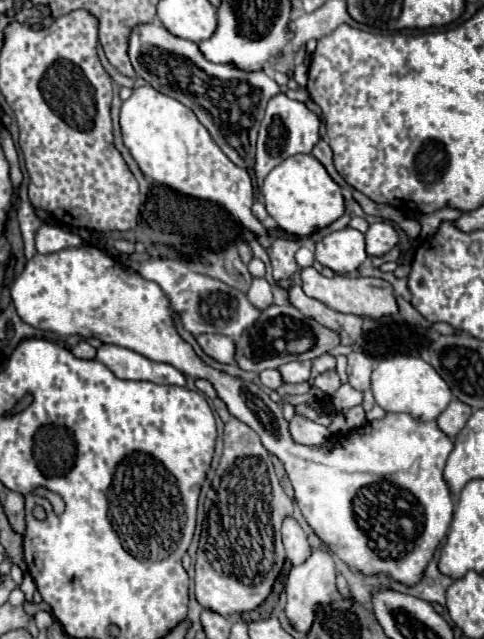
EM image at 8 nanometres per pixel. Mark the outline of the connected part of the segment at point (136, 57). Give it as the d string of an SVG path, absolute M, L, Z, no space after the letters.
M159 22L139 24L131 30L127 42L127 54L137 78L143 78L149 86L183 102L199 122L207 128L215 144L225 152L225 156L245 168L253 170L255 162L255 140L257 130L263 120L263 110L267 102L279 94L277 82L267 72L241 72L231 64L213 64L199 52L197 44L171 36L167 28Z

